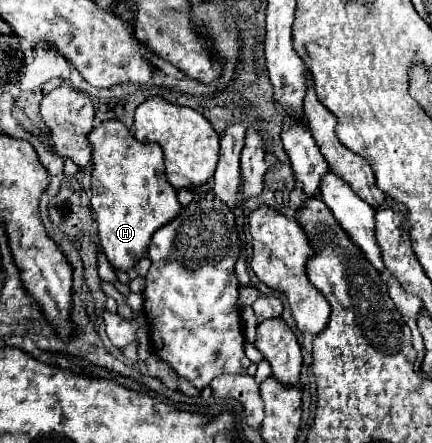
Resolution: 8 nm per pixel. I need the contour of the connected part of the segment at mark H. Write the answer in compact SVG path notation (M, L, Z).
M103 121L97 129L91 131L89 141L93 147L91 209L95 211L99 245L115 271L129 271L147 253L151 235L159 227L169 223L169 219L175 219L179 215L181 205L177 201L177 191L167 183L161 147L157 143L139 143L121 121Z

